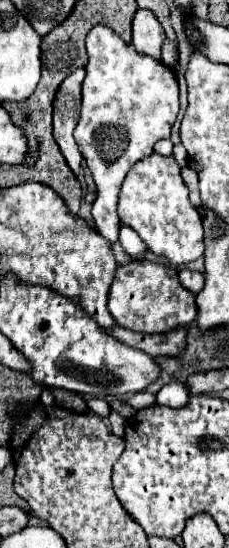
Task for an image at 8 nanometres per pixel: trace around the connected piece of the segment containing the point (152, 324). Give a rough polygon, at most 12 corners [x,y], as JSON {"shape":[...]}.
{"shape":[[117,266],[109,310],[119,326],[161,334],[197,318],[177,270]]}

